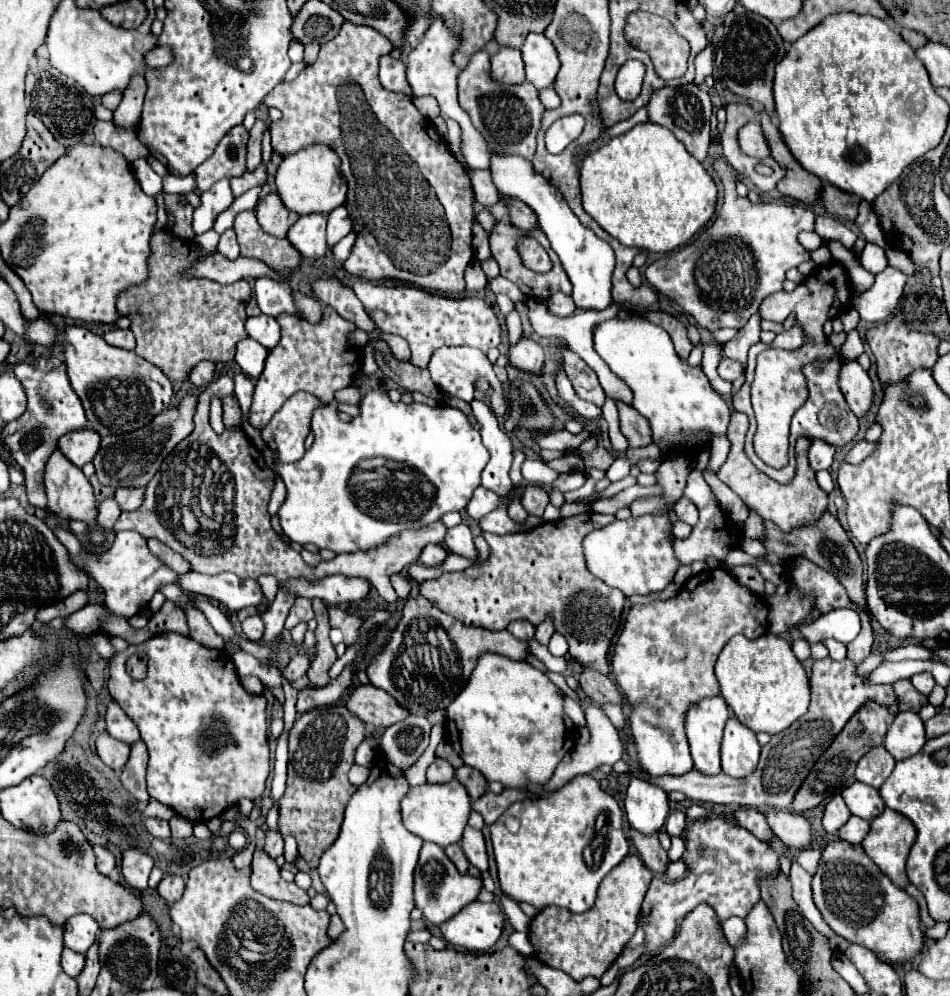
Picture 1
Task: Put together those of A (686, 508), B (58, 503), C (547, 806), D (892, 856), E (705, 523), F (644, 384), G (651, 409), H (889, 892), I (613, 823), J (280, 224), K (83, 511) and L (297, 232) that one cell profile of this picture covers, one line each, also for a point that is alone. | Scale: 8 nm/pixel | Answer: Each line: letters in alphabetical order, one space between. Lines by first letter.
A
B K
C I
D
E
F G
H
J
L

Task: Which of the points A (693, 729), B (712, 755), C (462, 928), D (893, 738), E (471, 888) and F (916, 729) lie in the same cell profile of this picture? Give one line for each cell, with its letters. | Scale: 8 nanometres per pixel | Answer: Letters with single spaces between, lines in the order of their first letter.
A B
C
D F
E

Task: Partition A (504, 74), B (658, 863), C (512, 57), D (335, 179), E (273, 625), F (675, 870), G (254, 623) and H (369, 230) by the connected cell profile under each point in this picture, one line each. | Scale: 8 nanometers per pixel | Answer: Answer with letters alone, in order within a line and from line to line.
A C
B
D
E
F
G
H

